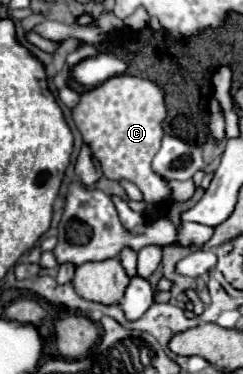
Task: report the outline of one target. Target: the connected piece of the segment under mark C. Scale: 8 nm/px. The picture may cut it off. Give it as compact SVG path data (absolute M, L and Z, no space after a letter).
M111 76L101 86L81 94L81 100L71 108L71 116L83 136L83 142L91 148L93 156L99 160L105 178L109 180L129 180L141 192L145 202L135 202L138 212L143 215L154 213L169 202L169 186L151 170L151 160L157 154L163 138L161 122L165 120L165 92L155 82L135 78L135 76Z

